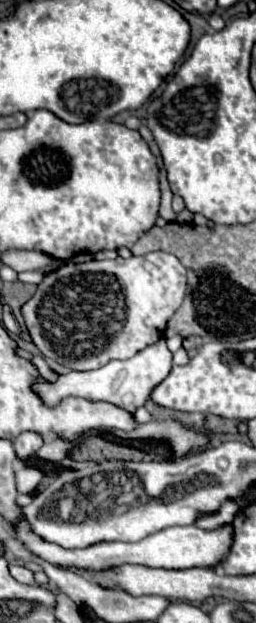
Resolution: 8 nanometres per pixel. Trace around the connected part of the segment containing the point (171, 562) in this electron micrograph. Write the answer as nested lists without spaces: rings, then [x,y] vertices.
[[[194,525],[168,527],[136,543],[122,543],[122,541],[96,543],[94,547],[86,547],[78,551],[66,551],[64,547],[58,547],[54,543],[42,543],[42,539],[30,539],[26,531],[22,531],[22,535],[16,535],[16,537],[44,561],[52,565],[62,565],[62,567],[74,565],[74,567],[86,569],[86,567],[114,567],[118,563],[138,563],[146,567],[182,569],[182,567],[218,567],[218,563],[222,563],[222,559],[226,557],[226,551],[230,551],[230,535],[232,535],[230,525],[222,525],[214,531],[198,531],[198,527]]]

